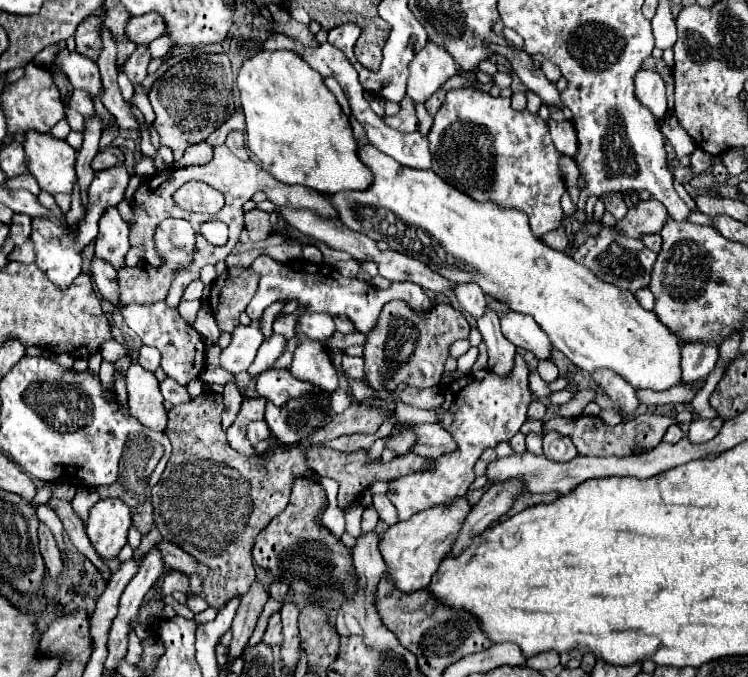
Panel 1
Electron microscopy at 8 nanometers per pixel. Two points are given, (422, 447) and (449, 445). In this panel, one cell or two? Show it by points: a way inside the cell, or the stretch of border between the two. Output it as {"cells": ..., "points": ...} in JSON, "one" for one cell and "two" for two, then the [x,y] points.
{"cells":"one","points":[[439,449]]}

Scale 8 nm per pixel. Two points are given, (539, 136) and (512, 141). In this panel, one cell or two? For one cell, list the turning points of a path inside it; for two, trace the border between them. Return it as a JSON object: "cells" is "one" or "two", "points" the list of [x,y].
{"cells":"one","points":[[536,140]]}

